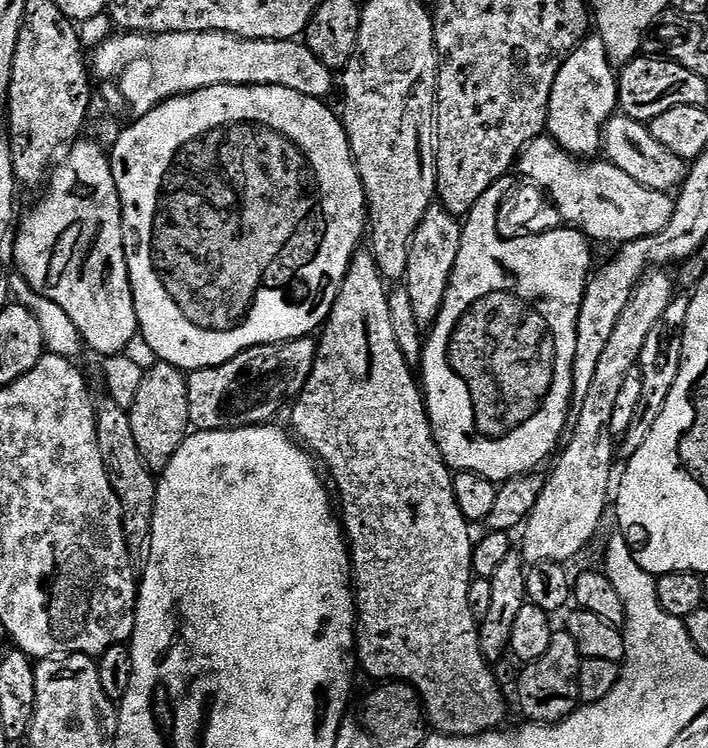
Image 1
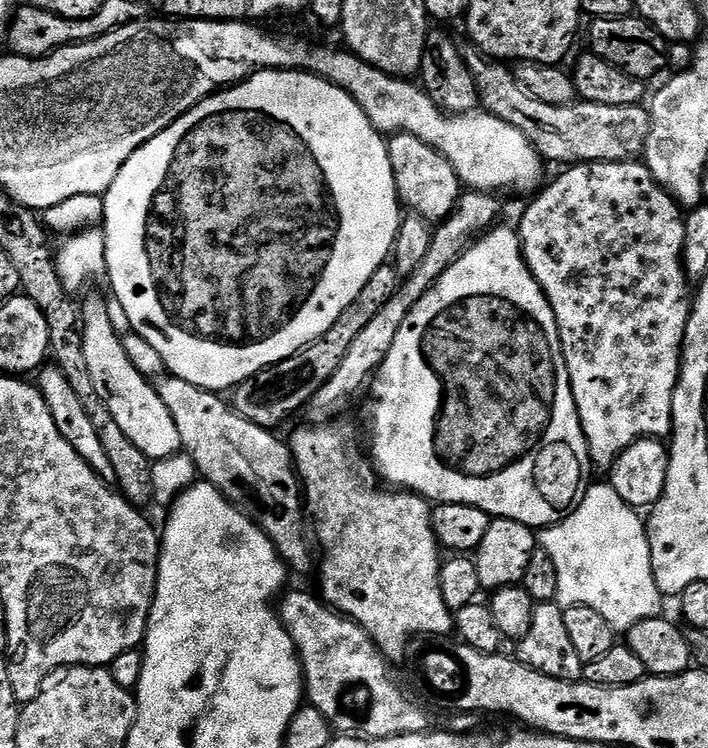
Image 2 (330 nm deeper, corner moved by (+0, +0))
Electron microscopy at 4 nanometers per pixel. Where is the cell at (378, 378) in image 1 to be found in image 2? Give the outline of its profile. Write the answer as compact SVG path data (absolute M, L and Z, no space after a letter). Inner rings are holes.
M320 422L312 426L316 428L300 428L290 439L296 475L300 478L314 521L314 536L322 553L318 573L324 581L318 592L325 604L360 624L386 659L397 662L415 636L444 638L454 628L454 613L446 606L446 598L442 598L442 549L432 529L433 505L415 492L376 488L376 469L367 455L360 456L355 434L346 425L336 423Z

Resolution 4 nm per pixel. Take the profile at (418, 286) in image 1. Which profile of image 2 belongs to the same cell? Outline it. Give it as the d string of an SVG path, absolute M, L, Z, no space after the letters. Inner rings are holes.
M397 132L388 140L388 153L390 154L390 166L396 175L396 193L400 196L401 205L405 209L417 212L422 218L426 218L429 224L436 226L447 219L449 214L456 209L456 203L462 195L462 185L454 166L446 162L446 158L438 150L434 150L422 138L416 138L409 132Z

